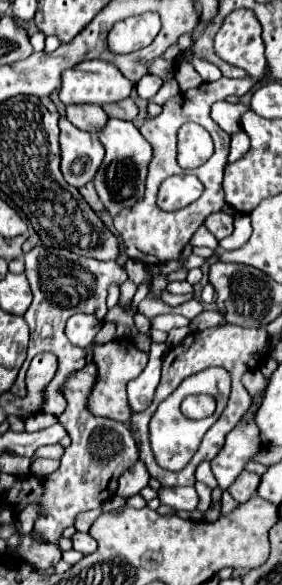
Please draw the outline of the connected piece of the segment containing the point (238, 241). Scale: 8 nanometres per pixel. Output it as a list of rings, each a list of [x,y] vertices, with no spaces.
[[[233,214],[233,218],[235,218],[235,230],[233,230],[233,234],[219,242],[219,246],[223,250],[241,248],[249,240],[249,236],[251,236],[251,218],[249,218],[249,214]]]

